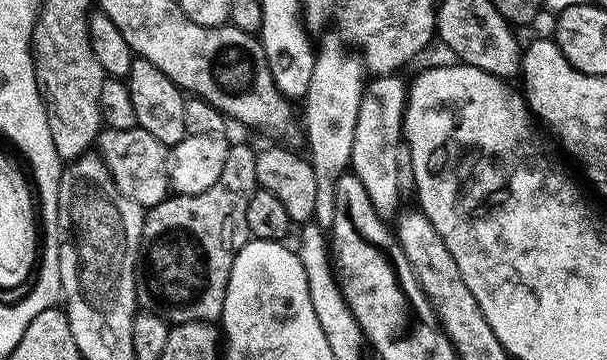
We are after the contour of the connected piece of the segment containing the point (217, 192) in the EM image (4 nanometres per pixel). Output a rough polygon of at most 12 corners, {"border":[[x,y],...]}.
{"border":[[234,143],[211,190],[146,211],[137,302],[220,321],[251,239],[257,152]]}

